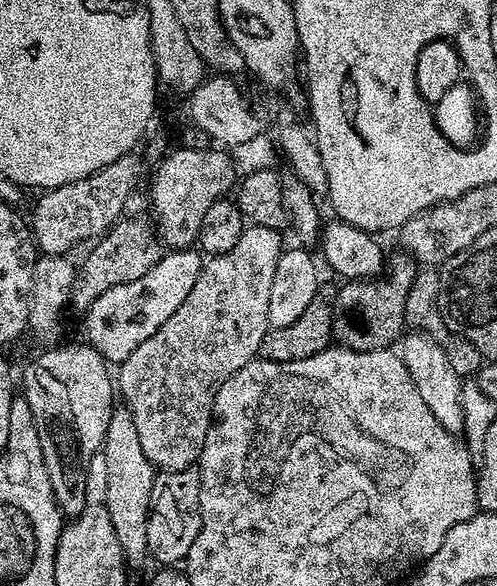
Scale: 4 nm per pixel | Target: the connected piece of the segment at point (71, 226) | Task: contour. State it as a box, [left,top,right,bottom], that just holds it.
[31,152,141,255]

